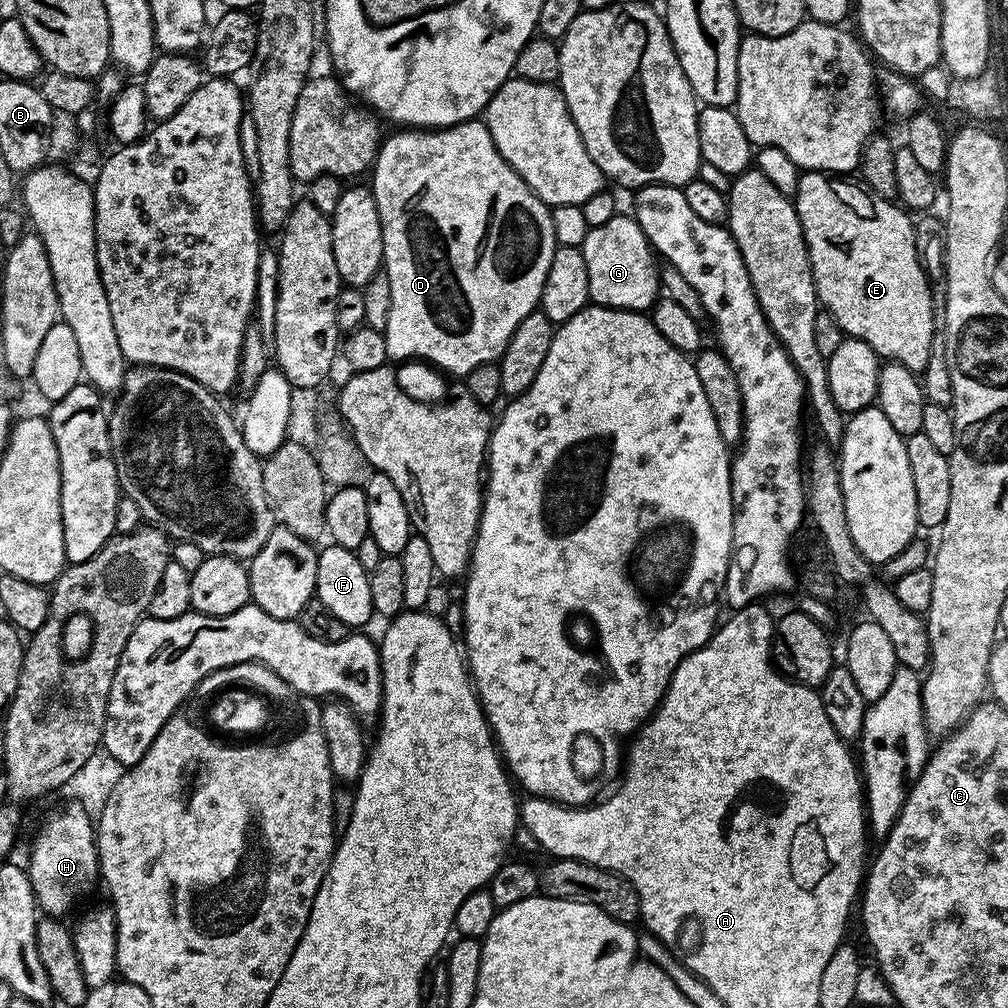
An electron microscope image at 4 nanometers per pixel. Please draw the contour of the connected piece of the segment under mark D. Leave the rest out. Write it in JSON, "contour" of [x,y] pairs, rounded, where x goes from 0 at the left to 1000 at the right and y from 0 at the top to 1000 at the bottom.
{"contour":[[[476,117],[459,119],[457,123],[449,123],[447,127],[393,129],[386,139],[384,136],[378,142],[377,149],[373,153],[373,162],[367,171],[368,175],[367,186],[375,204],[375,216],[379,224],[381,245],[379,266],[387,276],[387,315],[380,327],[386,354],[390,358],[393,356],[393,359],[416,355],[441,370],[449,369],[456,375],[463,374],[464,369],[470,367],[470,363],[495,358],[514,319],[518,319],[522,312],[533,309],[536,301],[538,284],[542,280],[542,268],[546,268],[546,256],[550,256],[550,248],[554,244],[550,236],[545,203],[534,197],[525,188],[519,177],[500,160],[498,153],[490,145],[483,122]]]}

